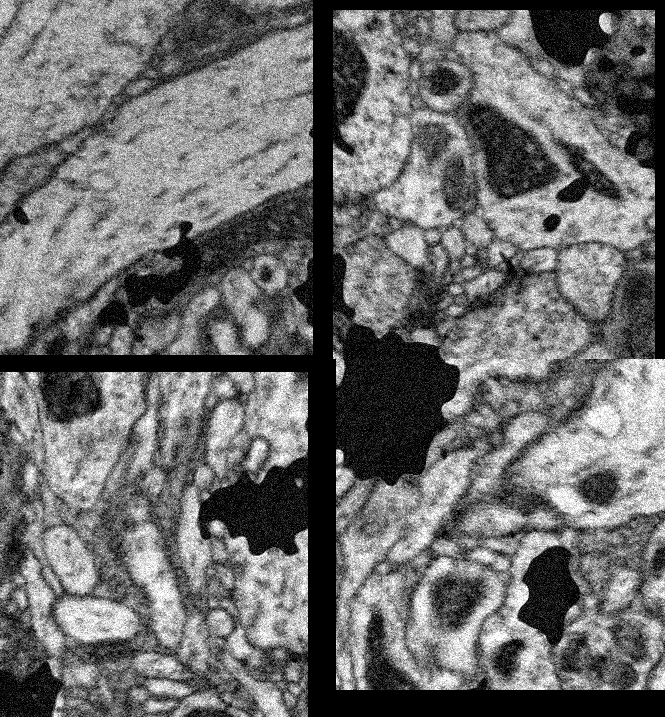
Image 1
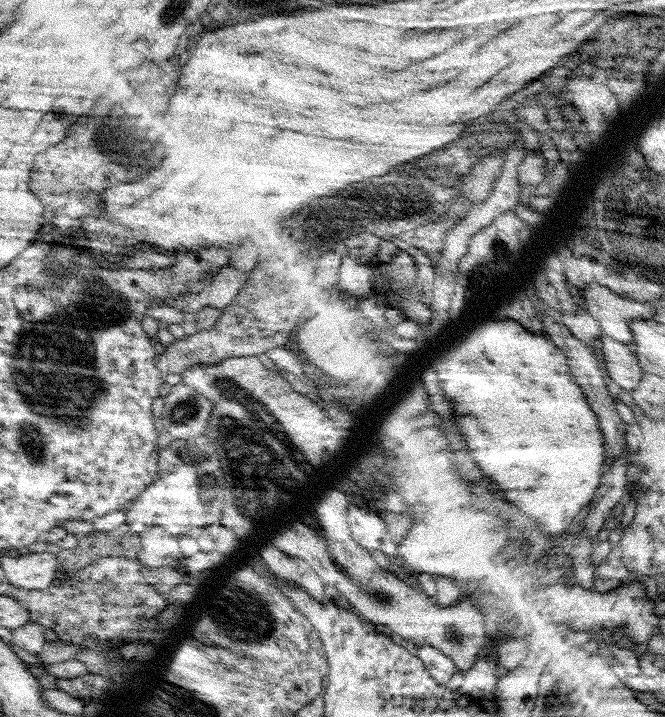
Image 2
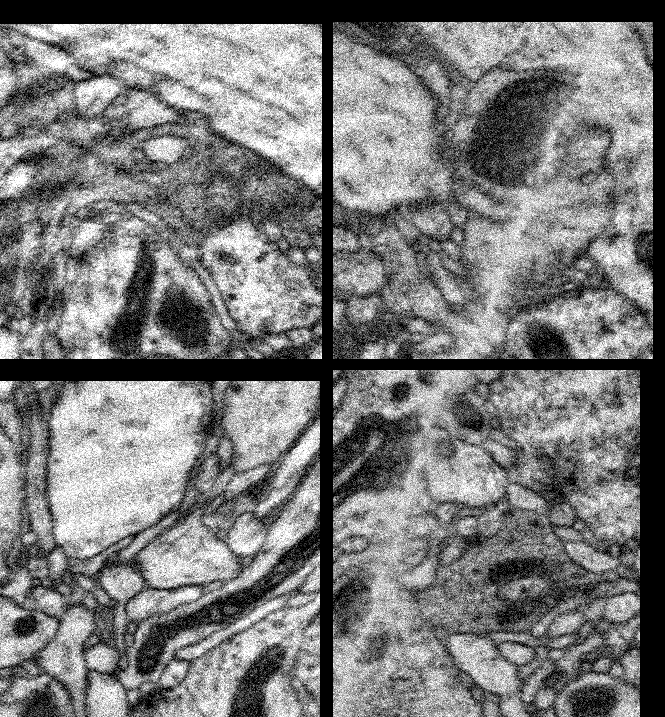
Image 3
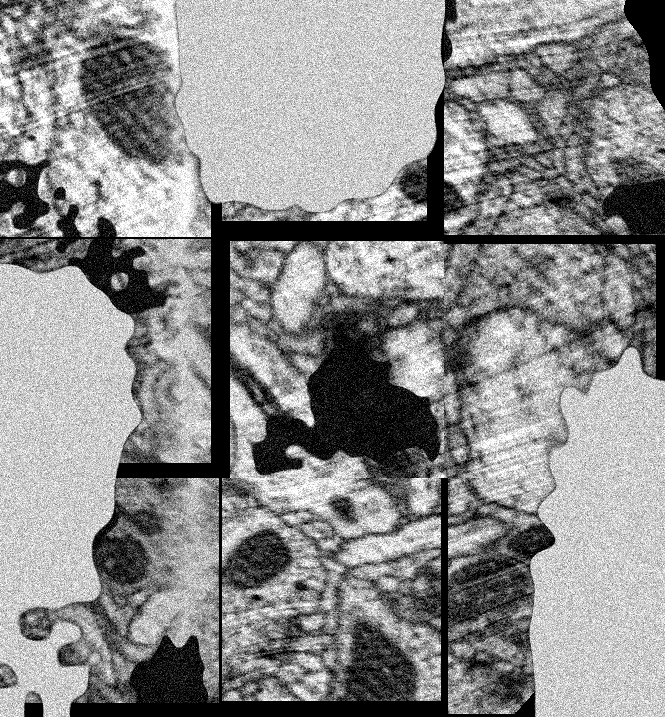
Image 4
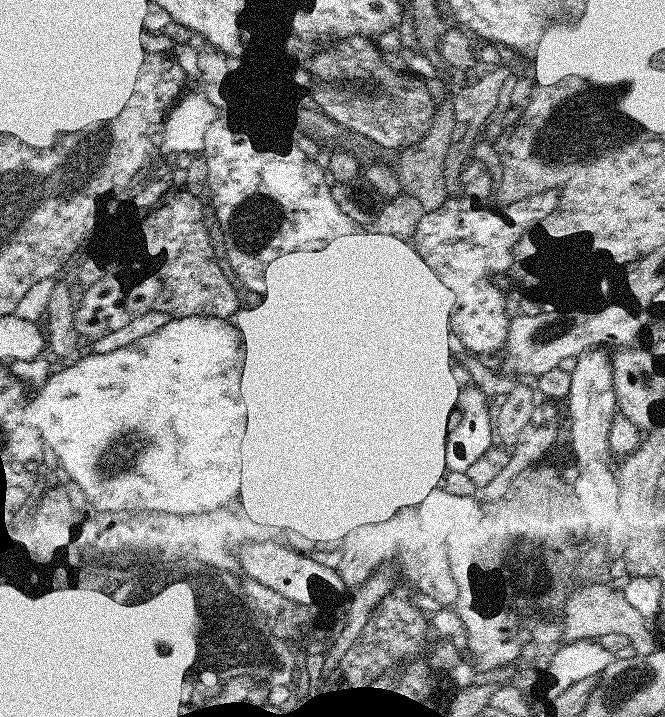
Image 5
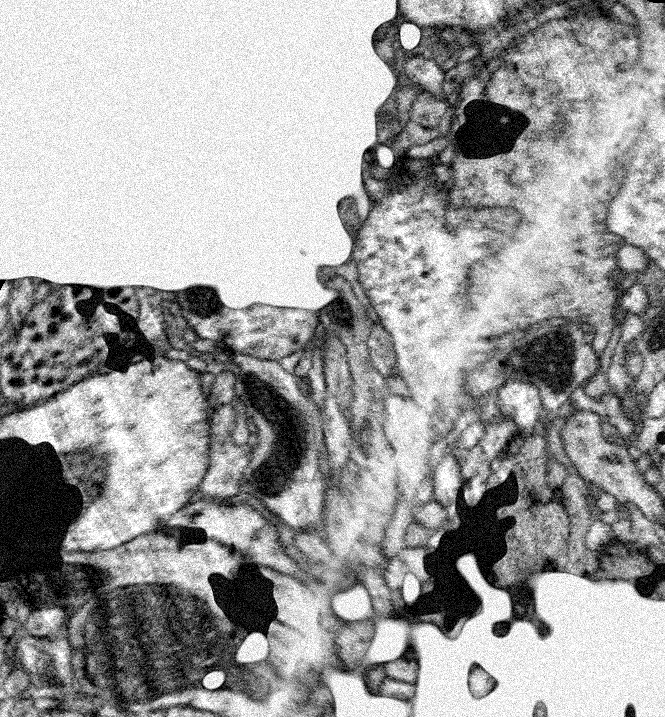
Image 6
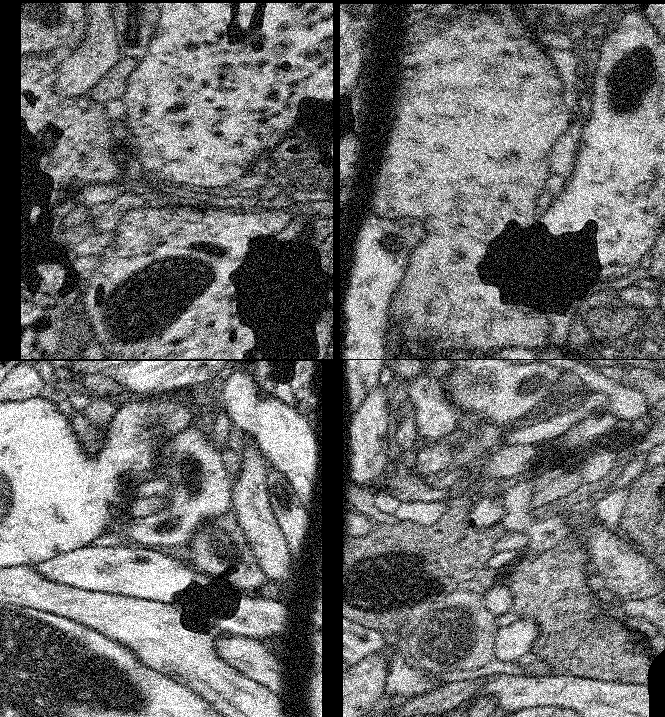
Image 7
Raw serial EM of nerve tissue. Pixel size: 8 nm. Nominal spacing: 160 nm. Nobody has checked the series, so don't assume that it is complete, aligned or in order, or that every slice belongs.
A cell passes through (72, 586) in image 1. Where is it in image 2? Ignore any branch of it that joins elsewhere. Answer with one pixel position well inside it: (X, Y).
(430, 446)

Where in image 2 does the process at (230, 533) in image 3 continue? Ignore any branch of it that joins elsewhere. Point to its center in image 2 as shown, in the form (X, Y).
(370, 530)

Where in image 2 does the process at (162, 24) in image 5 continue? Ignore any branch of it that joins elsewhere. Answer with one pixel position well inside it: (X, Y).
(598, 105)

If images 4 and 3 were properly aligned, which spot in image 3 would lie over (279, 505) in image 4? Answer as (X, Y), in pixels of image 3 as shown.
(341, 534)

